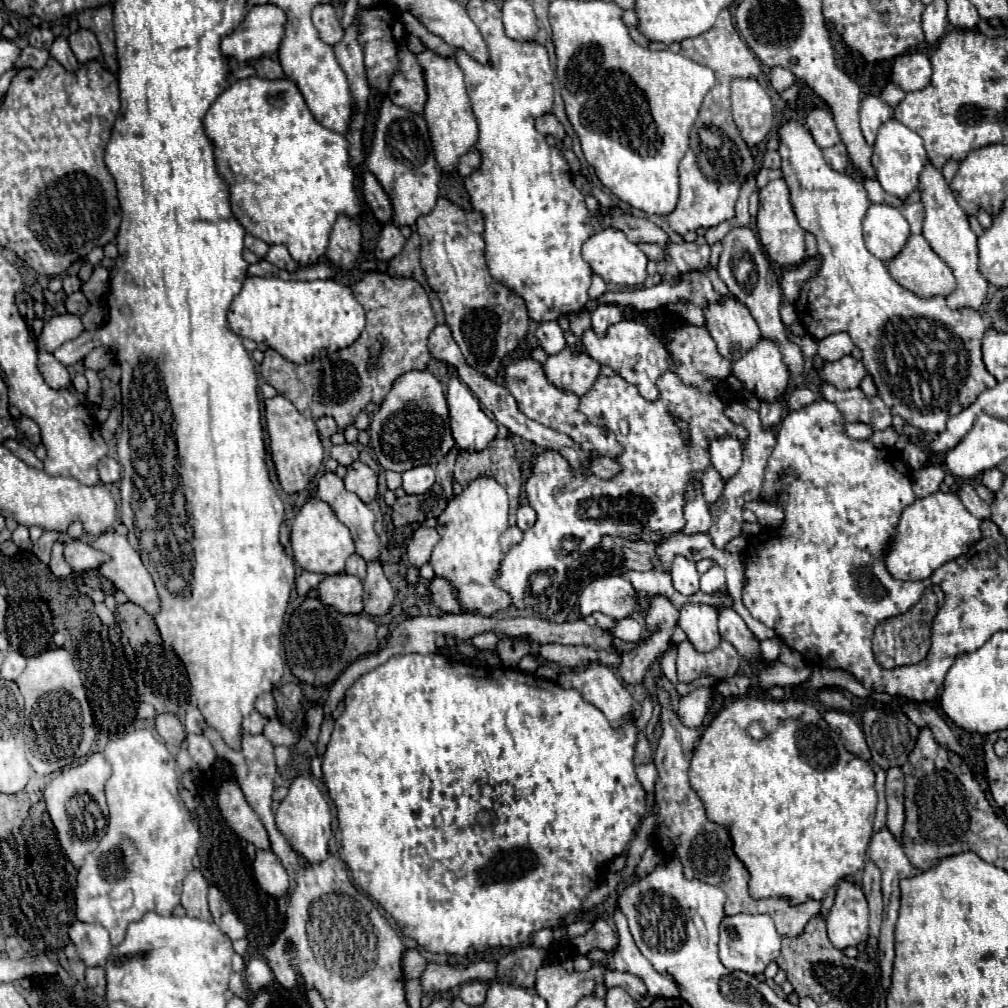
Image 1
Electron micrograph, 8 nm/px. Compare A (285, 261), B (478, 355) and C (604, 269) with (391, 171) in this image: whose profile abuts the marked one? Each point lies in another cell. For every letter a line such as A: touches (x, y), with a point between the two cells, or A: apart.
A: apart
B: touches (428, 212)
C: apart

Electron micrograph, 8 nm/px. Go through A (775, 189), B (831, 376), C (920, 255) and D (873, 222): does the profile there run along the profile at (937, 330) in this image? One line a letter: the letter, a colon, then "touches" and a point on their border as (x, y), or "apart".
A: touches (791, 205)
B: touches (863, 366)
C: touches (908, 290)
D: touches (864, 239)

